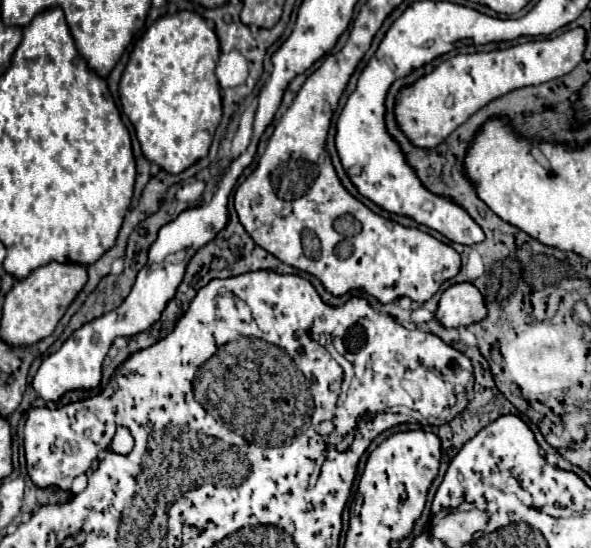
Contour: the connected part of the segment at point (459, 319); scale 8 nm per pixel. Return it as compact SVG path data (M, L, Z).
M455 283L443 291L435 317L447 329L467 327L487 317L485 299L473 283Z

